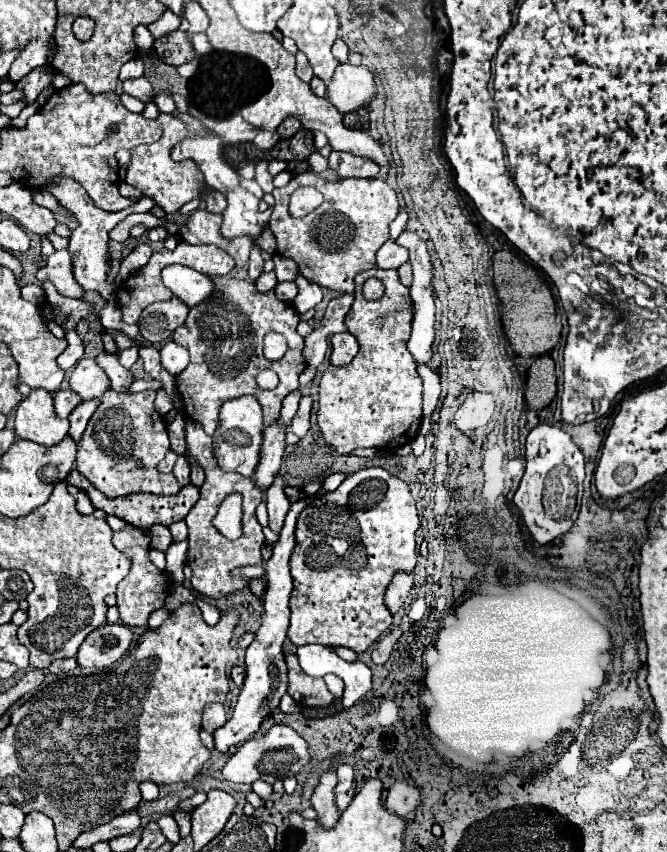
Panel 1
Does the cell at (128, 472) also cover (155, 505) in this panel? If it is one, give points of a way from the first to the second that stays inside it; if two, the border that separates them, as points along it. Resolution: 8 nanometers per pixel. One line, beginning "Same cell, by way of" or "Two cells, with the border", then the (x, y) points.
Two cells, with the border (75, 469), (82, 476), (85, 476), (103, 495), (110, 498), (127, 496), (133, 493), (174, 495), (180, 492), (181, 487)

